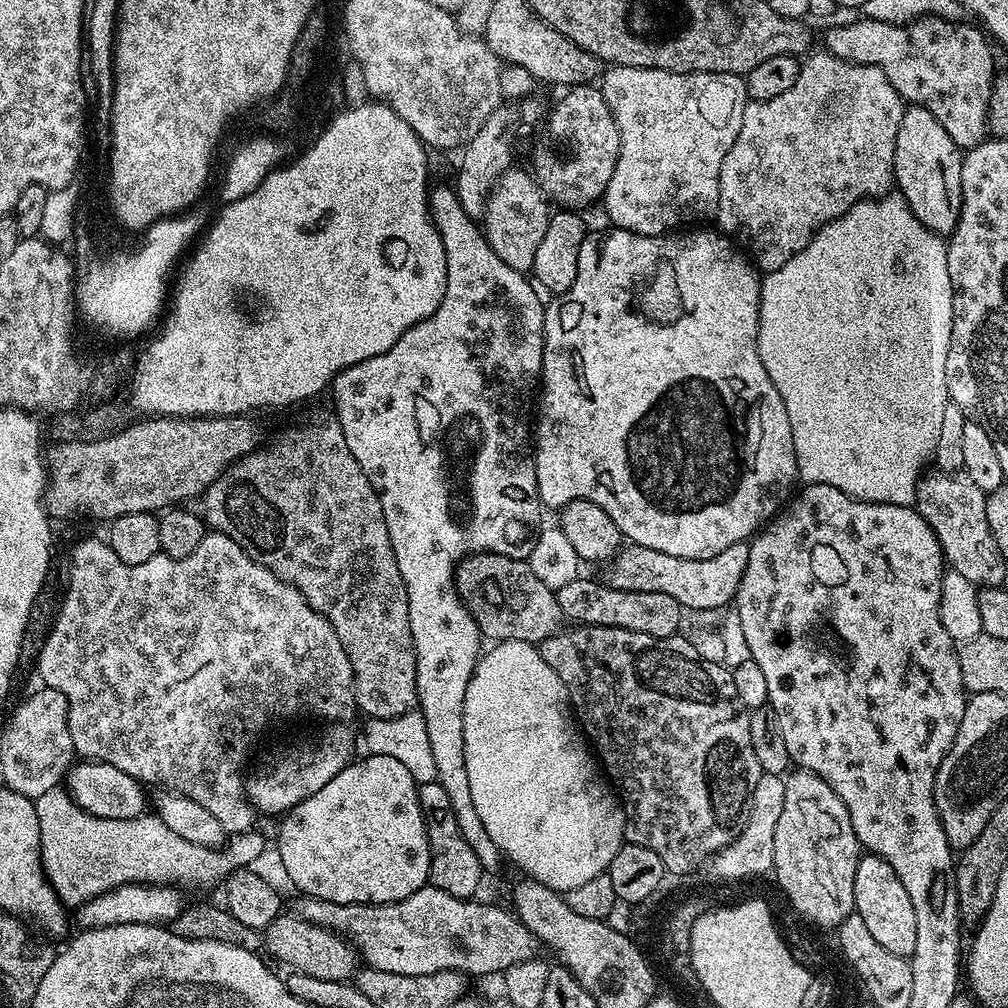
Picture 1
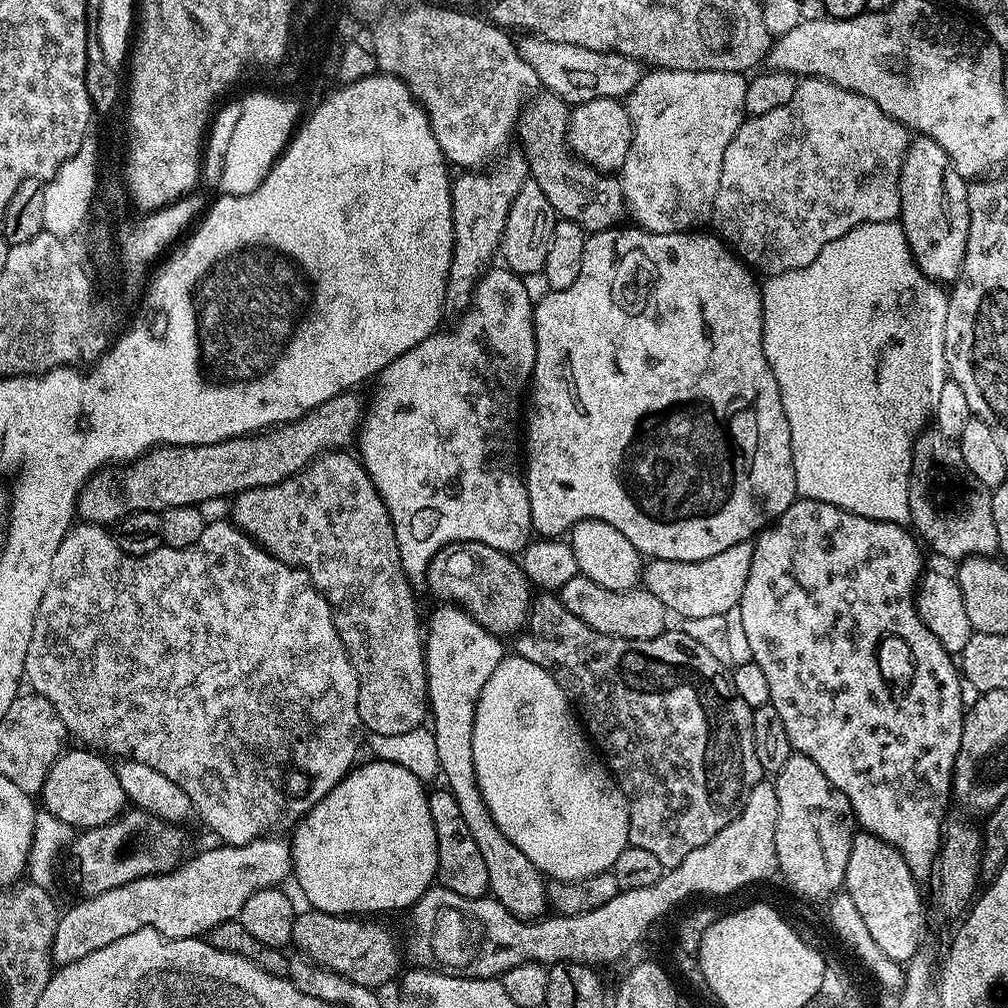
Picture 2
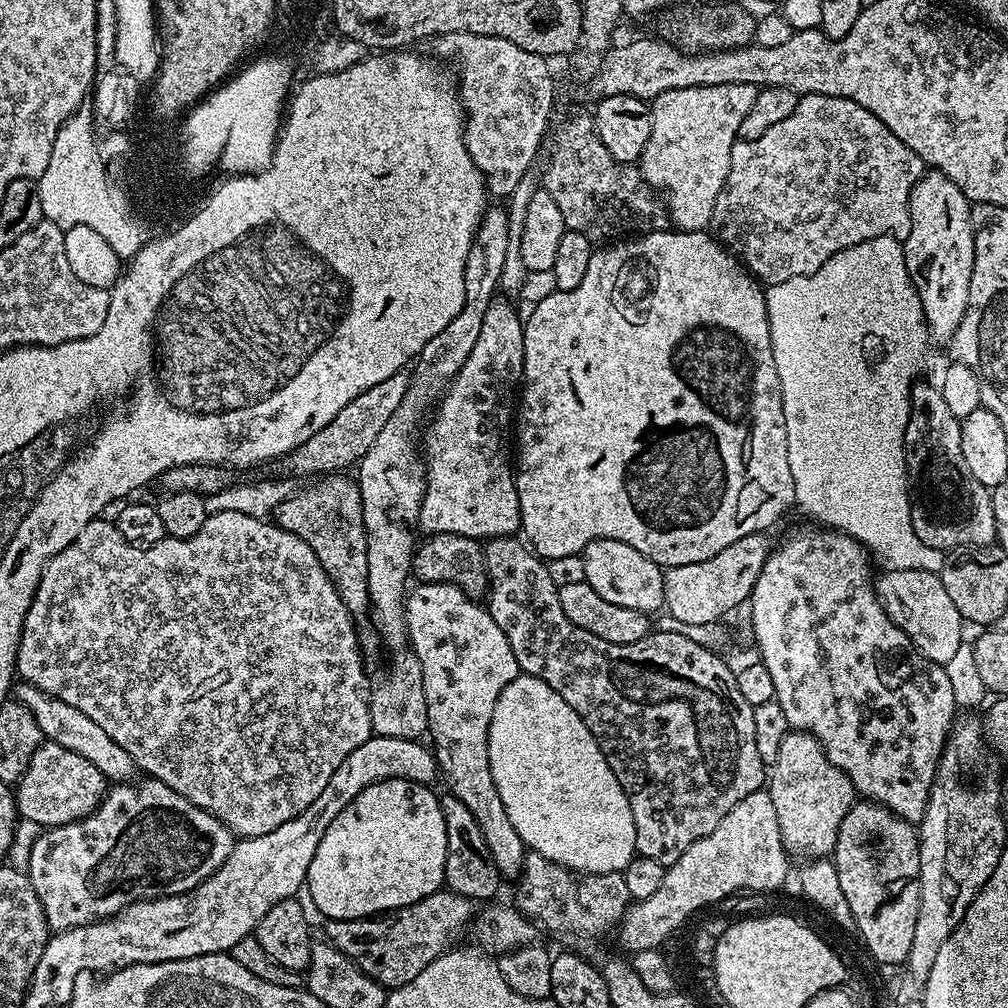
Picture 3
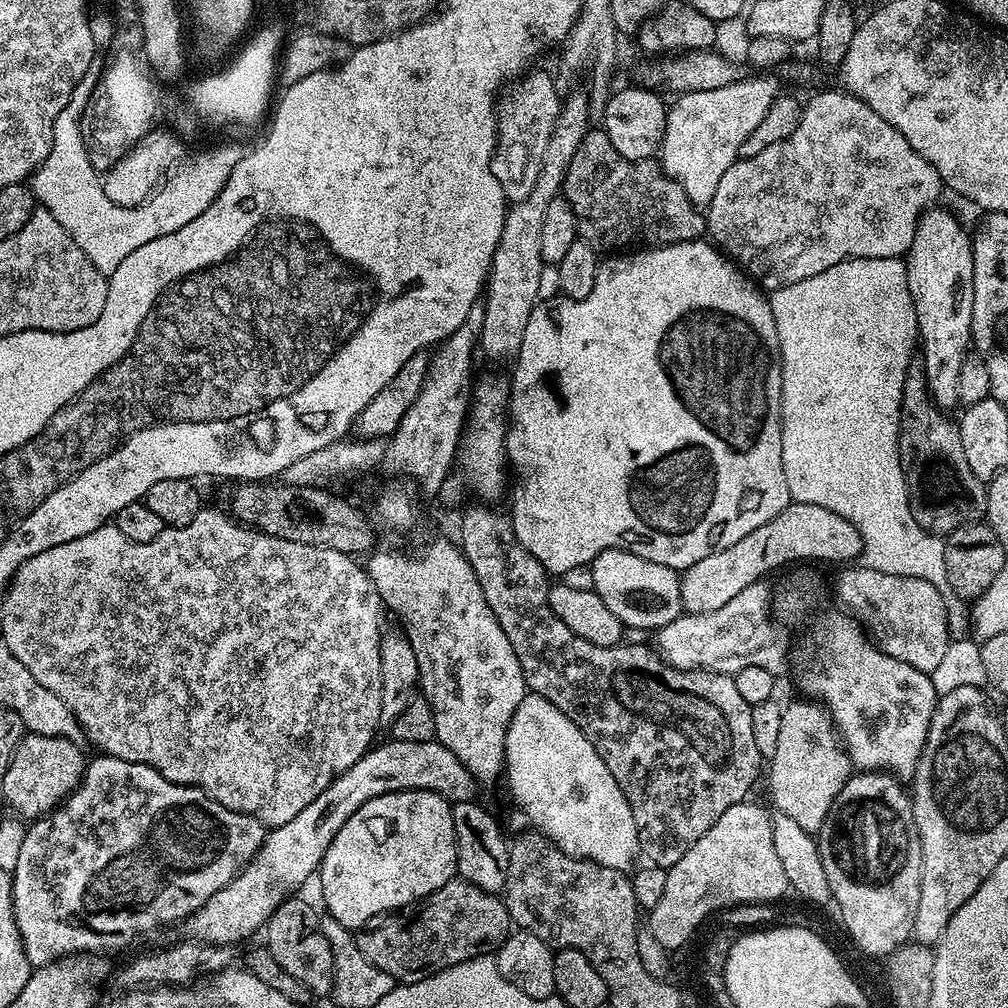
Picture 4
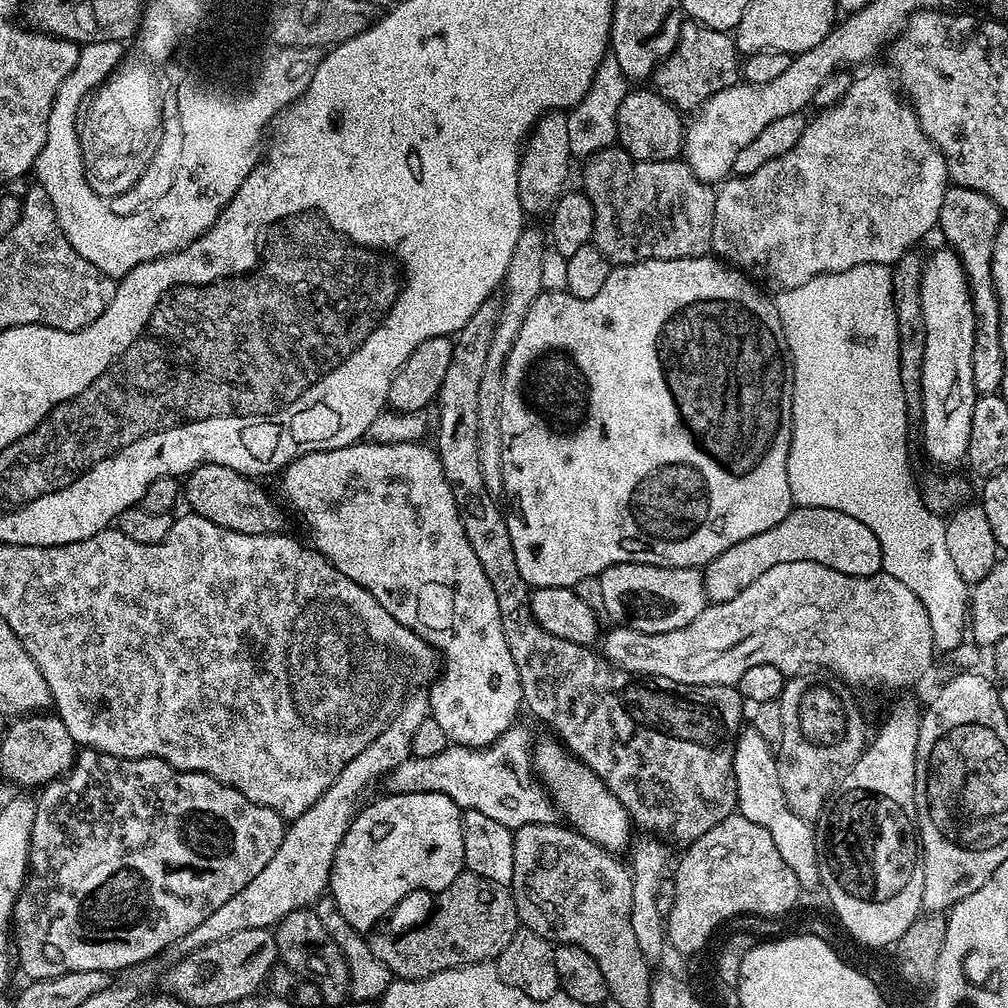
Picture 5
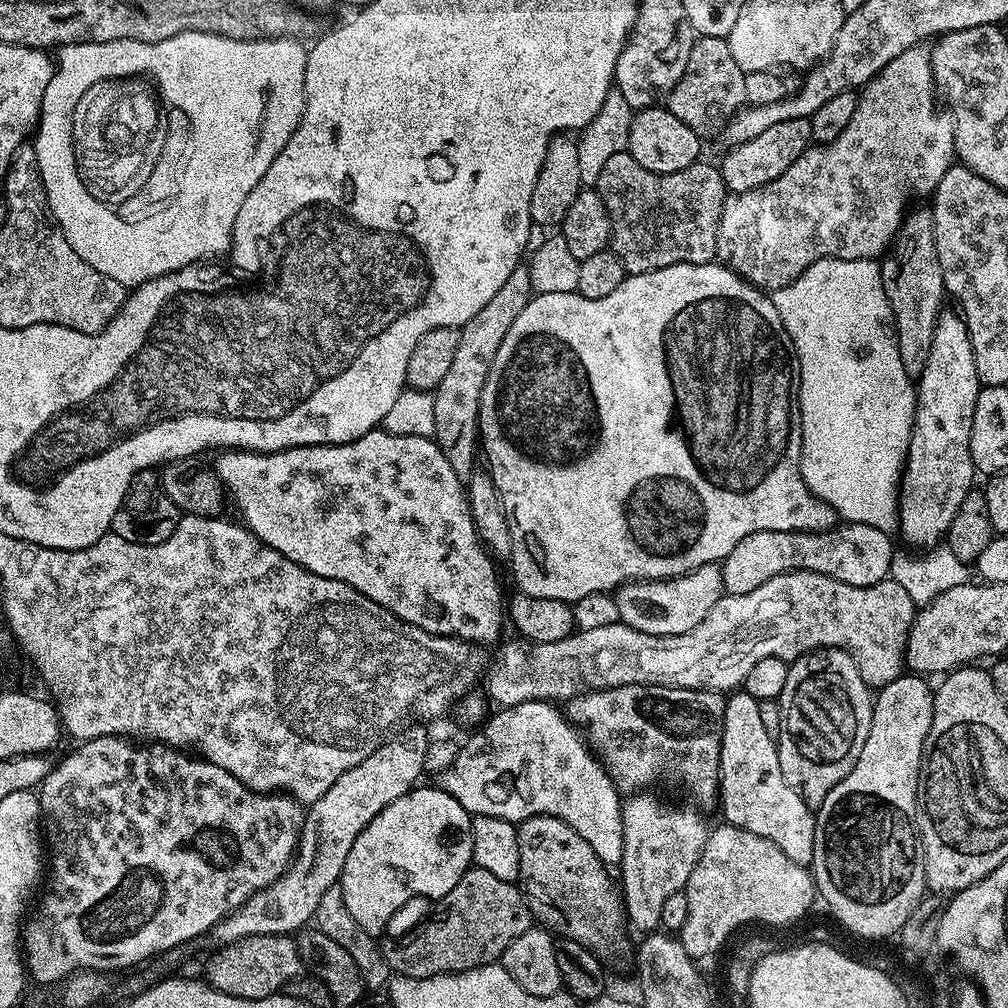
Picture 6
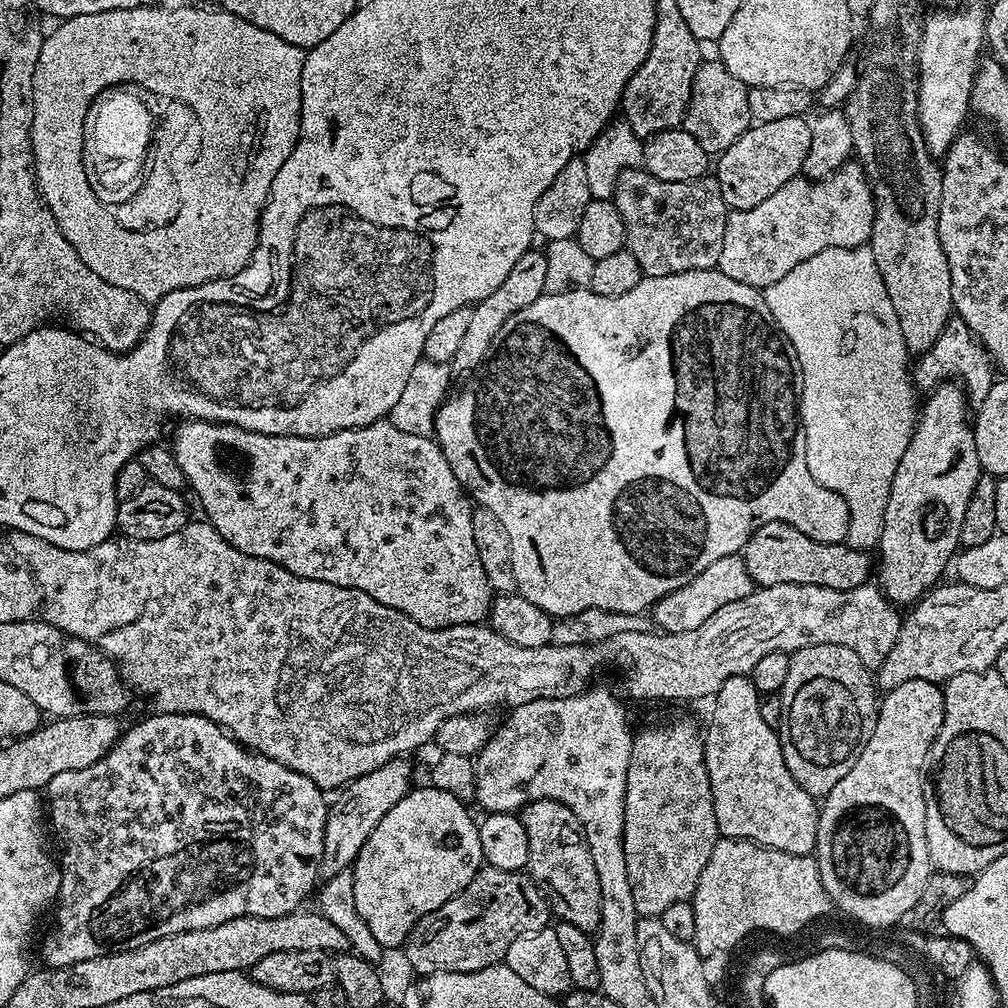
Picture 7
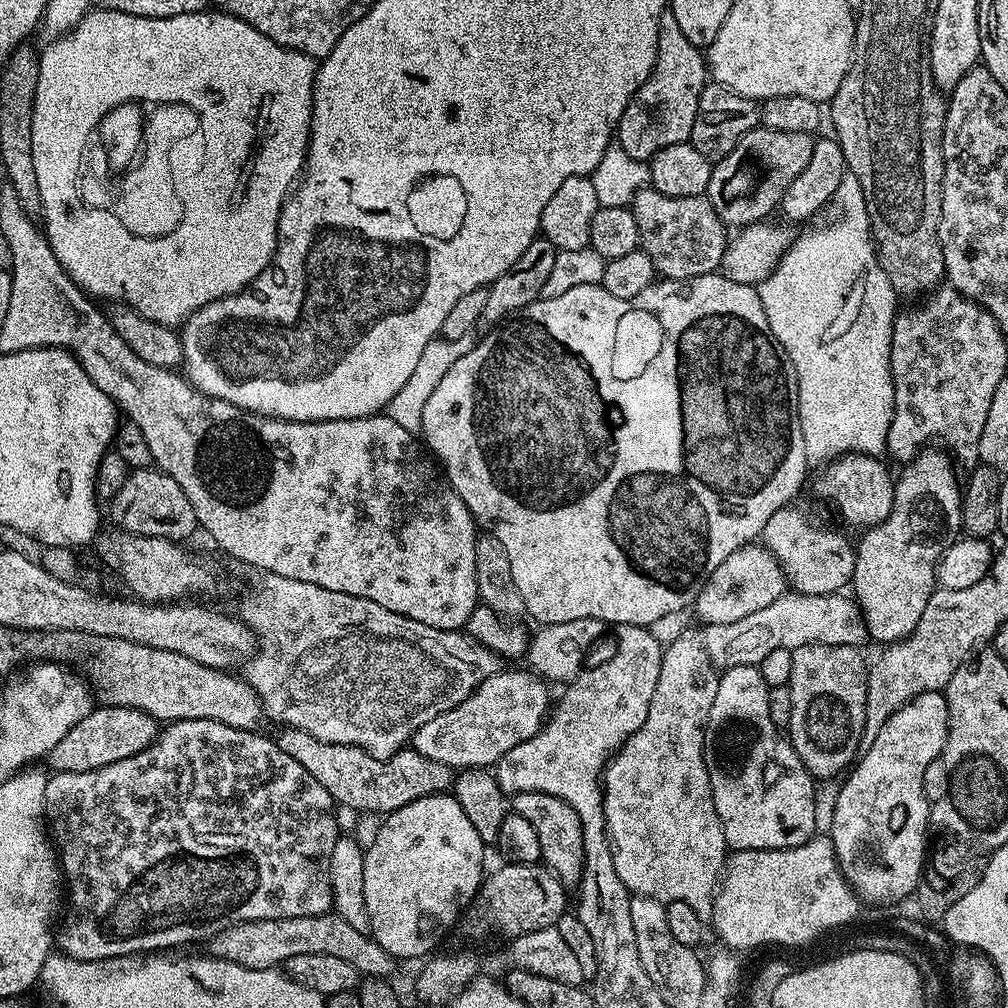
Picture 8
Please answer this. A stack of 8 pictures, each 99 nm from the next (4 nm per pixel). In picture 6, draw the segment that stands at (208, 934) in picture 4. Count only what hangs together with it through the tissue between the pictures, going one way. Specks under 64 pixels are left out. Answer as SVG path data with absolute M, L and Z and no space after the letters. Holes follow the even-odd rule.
M527 700L513 708L500 708L496 710L493 716L491 713L483 721L482 729L484 728L484 732L476 732L468 741L463 741L460 744L460 753L457 754L451 767L439 773L439 787L447 790L472 816L493 816L494 818L502 818L503 820L511 820L513 822L519 822L531 816L553 816L554 818L558 818L562 822L566 822L566 826L578 830L578 834L582 834L582 838L586 838L586 842L590 842L590 850L594 850L594 854L598 854L598 858L603 864L609 866L619 865L620 859L622 858L622 850L624 849L622 793L618 791L616 784L610 778L608 769L604 767L596 753L590 750L585 737L582 735L581 729L573 721L569 720L561 709L559 712L556 708L559 707L555 703L546 700Z

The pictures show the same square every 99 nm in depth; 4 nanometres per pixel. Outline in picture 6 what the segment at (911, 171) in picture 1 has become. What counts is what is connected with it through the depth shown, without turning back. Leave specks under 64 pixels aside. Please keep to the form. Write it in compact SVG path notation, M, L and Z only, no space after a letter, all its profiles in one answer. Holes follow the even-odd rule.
M941 312L938 326L934 326L934 346L930 346L930 359L918 377L916 417L900 477L898 536L906 543L913 544L916 550L935 548L947 537L950 522L954 522L954 514L958 514L958 506L962 506L962 498L973 491L972 479L978 476L970 458L970 426L974 422L974 402L978 402L982 385L978 378L978 366L974 366L974 350L970 346L968 327L963 315L953 312Z

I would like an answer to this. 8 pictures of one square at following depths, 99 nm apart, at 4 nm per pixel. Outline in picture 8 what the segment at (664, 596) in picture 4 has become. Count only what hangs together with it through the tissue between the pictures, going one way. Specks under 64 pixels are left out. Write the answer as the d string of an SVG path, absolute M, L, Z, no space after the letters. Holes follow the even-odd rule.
M760 542L744 544L734 550L734 554L730 554L730 558L726 558L726 562L714 570L714 574L710 574L698 594L694 612L700 615L701 625L704 626L738 622L738 618L747 618L749 614L770 606L770 602L783 596L785 591L784 570L770 550Z

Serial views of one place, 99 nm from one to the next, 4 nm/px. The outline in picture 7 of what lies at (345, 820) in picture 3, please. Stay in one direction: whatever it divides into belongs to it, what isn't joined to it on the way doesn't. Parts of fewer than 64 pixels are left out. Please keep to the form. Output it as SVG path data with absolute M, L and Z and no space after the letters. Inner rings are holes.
M416 786L374 826L374 834L366 838L366 846L362 846L350 869L354 878L354 906L358 906L362 922L370 926L370 934L374 934L386 950L399 949L413 928L425 916L439 913L445 902L457 896L484 864L480 825L475 819L472 821L471 814L464 808L467 808L465 801L446 790Z

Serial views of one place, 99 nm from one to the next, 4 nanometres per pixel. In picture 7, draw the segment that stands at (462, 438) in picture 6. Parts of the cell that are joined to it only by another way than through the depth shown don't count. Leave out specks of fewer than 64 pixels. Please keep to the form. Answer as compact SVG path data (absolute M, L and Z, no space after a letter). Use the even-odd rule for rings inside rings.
M529 250L526 254L522 254L522 258L518 258L518 262L514 262L510 274L506 274L502 286L498 286L498 290L494 290L494 294L482 298L472 308L470 323L463 341L458 346L458 354L454 354L454 358L450 362L453 373L472 371L475 373L487 360L488 353L492 351L494 338L498 338L498 330L502 330L502 326L506 326L506 318L510 318L526 306L530 306L530 302L534 302L539 296L545 295L548 263L544 256L545 253L540 250L536 251Z

